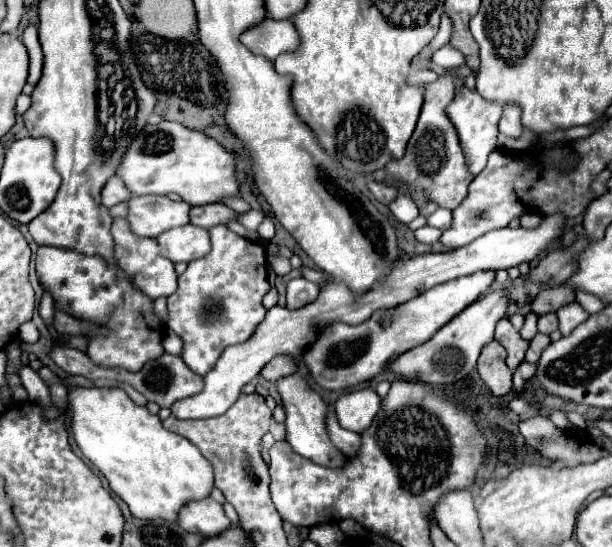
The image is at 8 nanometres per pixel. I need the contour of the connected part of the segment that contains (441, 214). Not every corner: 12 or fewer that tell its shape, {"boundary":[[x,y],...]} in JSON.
{"boundary":[[439,208],[427,218],[429,226],[447,230],[451,226],[451,210]]}

